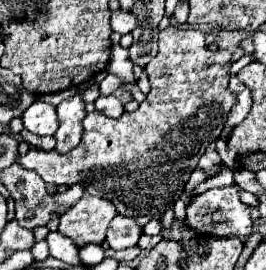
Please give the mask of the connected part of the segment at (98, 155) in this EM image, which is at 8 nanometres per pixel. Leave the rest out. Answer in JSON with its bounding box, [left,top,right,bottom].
[17,27,237,227]

